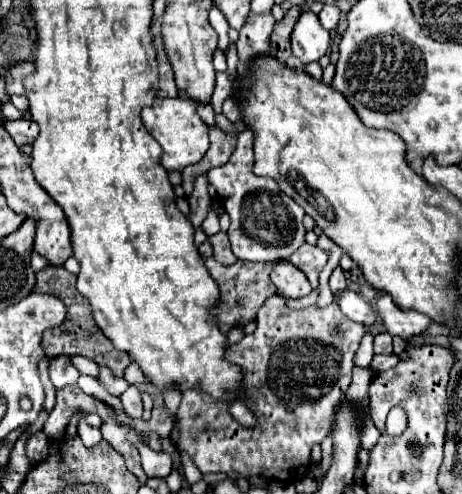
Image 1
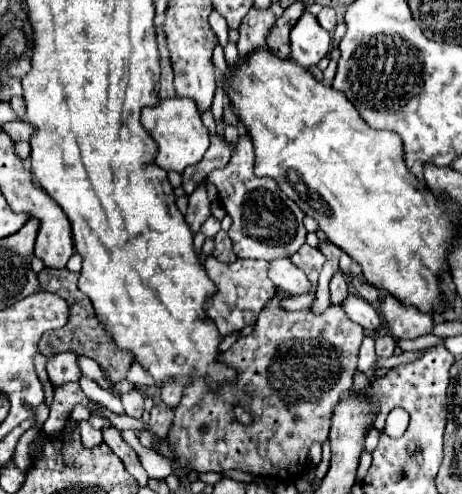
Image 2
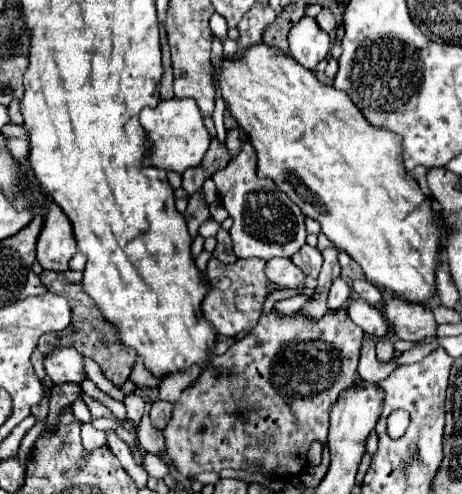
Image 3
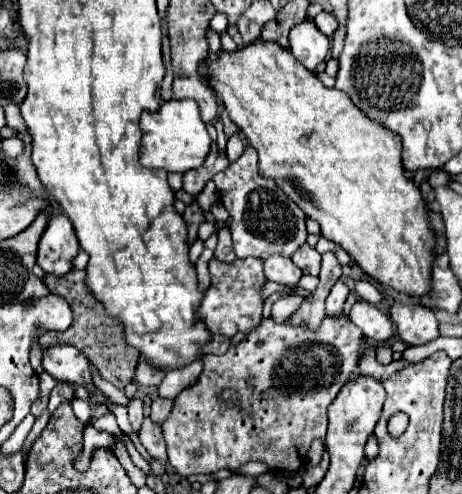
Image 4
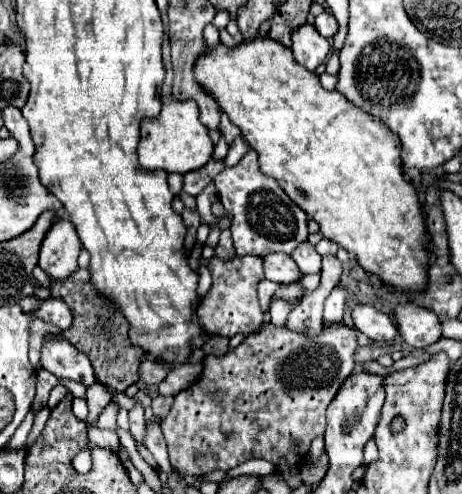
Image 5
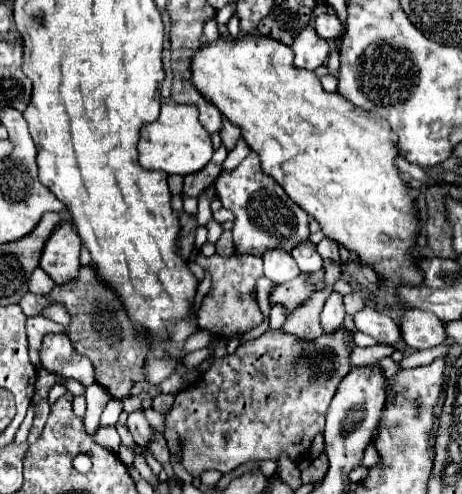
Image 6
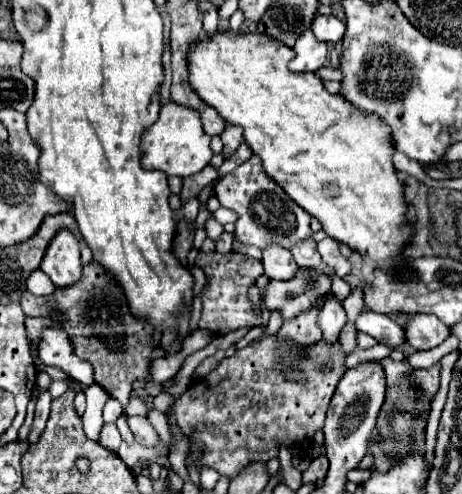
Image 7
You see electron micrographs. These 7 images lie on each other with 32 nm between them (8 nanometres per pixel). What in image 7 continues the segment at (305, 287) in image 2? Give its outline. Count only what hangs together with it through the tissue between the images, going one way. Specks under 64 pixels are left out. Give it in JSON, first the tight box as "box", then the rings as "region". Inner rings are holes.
{"box":[262,244,298,280],"region":[[[268,244],[268,248],[262,250],[262,264],[266,276],[274,280],[288,280],[296,274],[298,268],[292,258],[292,252],[280,244]]]}

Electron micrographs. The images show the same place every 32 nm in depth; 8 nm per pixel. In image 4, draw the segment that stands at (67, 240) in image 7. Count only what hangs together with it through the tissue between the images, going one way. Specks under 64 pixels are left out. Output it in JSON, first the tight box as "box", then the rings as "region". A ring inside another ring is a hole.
{"box":[38,210,80,276],"region":[[[52,210],[52,220],[40,240],[38,264],[46,274],[64,276],[74,268],[74,258],[80,252],[80,244],[72,222],[58,210]]]}

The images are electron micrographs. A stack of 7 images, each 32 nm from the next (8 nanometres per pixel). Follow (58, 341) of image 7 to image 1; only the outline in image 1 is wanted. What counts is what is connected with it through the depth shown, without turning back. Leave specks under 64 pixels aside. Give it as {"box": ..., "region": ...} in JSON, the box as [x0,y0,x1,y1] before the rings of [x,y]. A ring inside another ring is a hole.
{"box":[48,356,80,388],"region":[[[56,356],[50,360],[50,366],[48,366],[48,372],[50,372],[50,380],[56,388],[64,388],[68,384],[76,384],[80,372],[76,370],[76,366],[72,364],[70,360],[72,356]]]}

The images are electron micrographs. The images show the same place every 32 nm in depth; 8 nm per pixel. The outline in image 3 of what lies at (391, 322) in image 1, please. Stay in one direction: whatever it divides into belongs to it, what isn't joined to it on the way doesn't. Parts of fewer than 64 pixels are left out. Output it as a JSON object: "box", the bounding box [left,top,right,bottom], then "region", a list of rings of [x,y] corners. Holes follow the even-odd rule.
{"box":[384,298,438,342],"region":[[[392,298],[384,306],[384,314],[386,314],[388,322],[392,324],[394,336],[400,340],[420,342],[424,338],[436,336],[438,324],[434,320],[432,310],[426,306]]]}

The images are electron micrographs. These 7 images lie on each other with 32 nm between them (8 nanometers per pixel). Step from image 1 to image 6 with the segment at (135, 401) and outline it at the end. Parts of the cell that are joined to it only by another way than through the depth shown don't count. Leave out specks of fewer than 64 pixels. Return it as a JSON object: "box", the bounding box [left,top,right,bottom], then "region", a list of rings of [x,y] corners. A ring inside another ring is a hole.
{"box":[126,412,154,446],"region":[[[134,412],[134,414],[130,414],[126,424],[128,424],[128,428],[130,428],[130,432],[132,432],[136,444],[140,444],[140,446],[148,446],[148,444],[152,442],[152,434],[154,434],[154,430],[152,430],[152,426],[148,424],[148,420],[144,418],[142,412]]]}

